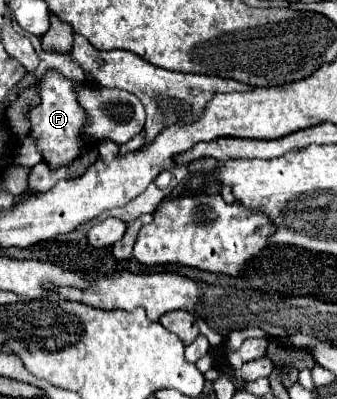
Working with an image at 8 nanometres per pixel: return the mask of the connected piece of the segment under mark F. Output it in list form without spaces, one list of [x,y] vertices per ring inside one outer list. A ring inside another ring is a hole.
[[[48,71],[38,85],[40,85],[42,101],[28,113],[28,117],[32,121],[30,135],[36,137],[38,147],[44,155],[44,161],[52,169],[56,169],[60,165],[72,163],[86,149],[86,141],[82,137],[82,127],[86,123],[86,115],[76,101],[76,91],[74,91],[76,81],[62,77],[58,71]]]

